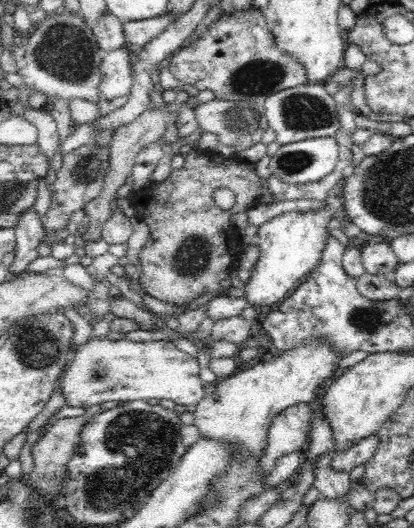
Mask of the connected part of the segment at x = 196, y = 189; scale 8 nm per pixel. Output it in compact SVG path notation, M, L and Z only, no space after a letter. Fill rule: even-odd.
M186 148L182 152L185 157L182 168L173 169L166 181L152 182L146 188L134 191L130 197L132 207L136 210L135 216L146 223L150 230L146 245L139 251L141 273L137 283L144 293L178 306L207 292L216 293L230 288L233 262L244 251L243 230L231 224L230 216L233 213L246 212L258 204L259 199L265 194L269 194L268 181L258 177L255 164L252 162L242 162L232 157L225 158L214 152L199 152L192 148ZM218 189L230 189L236 196L236 204L227 210L216 206L213 194Z

